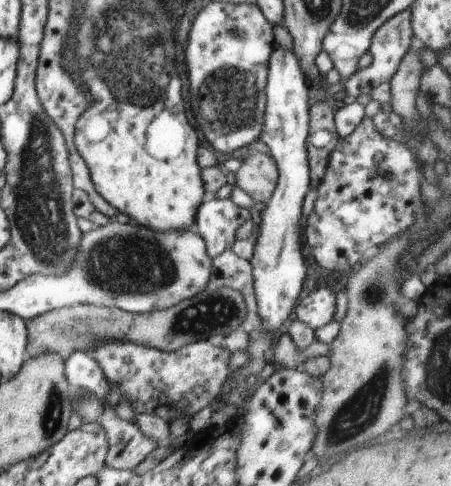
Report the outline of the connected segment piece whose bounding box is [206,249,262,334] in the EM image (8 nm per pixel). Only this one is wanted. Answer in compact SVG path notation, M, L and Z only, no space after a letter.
M232 249L213 258L212 274L206 286L207 290L232 288L240 293L246 302L246 319L242 327L249 334L252 330L262 329L262 320L258 314L258 302L254 294L252 266L249 260L236 256Z

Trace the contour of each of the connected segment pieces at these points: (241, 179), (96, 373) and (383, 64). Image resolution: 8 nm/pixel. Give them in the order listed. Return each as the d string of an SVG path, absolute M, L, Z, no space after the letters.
M257 151L250 154L233 174L234 184L244 190L262 207L277 187L279 172L272 155Z
M72 350L65 360L65 372L72 390L80 386L92 392L97 399L108 396L111 389L108 380L100 364L90 354L82 350Z
M411 8L402 10L402 12L399 12L396 16L384 22L384 24L376 30L374 36L372 36L371 46L369 48L369 52L373 58L371 64L368 67L356 70L356 72L344 82L343 86L349 96L349 100L353 101L358 98L358 96L362 96L362 94L370 94L372 88L380 86L380 84L384 84L384 82L390 84L392 76L394 76L400 62L402 62L402 57L408 52L411 41L414 39L411 27L411 14Z

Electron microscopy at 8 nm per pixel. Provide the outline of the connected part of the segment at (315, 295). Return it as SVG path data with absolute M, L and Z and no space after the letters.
M330 287L316 288L297 303L293 316L312 330L328 324L336 314L336 294Z

